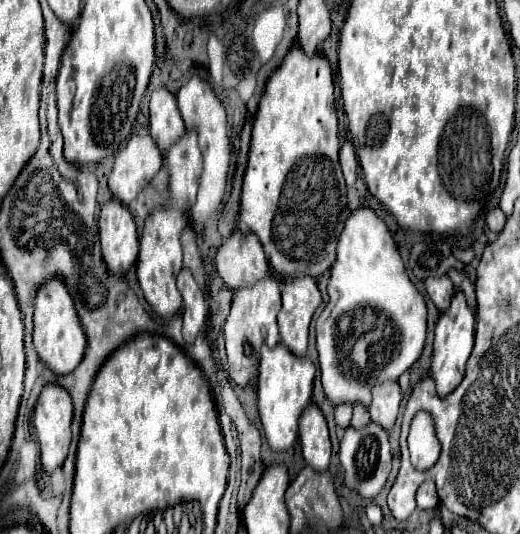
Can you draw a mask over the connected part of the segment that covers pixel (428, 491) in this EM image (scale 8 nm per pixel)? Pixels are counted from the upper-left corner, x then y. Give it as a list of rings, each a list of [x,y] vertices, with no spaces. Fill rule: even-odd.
[[[425,481],[416,492],[416,503],[420,509],[433,509],[438,504],[438,495],[433,481]]]

